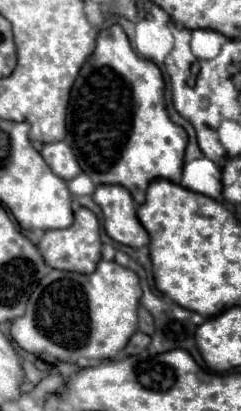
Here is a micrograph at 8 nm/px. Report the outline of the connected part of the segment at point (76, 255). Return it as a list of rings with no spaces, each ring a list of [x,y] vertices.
[[[89,208],[75,210],[75,222],[65,230],[47,230],[39,242],[39,252],[51,268],[67,272],[93,272],[95,264],[101,260],[101,238],[99,238],[99,220]]]

